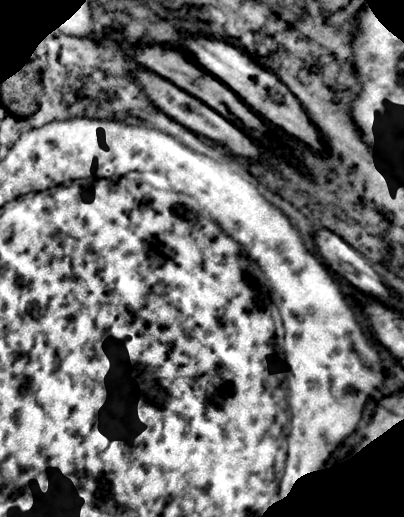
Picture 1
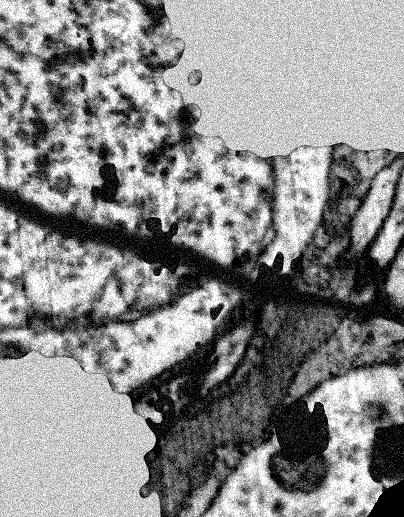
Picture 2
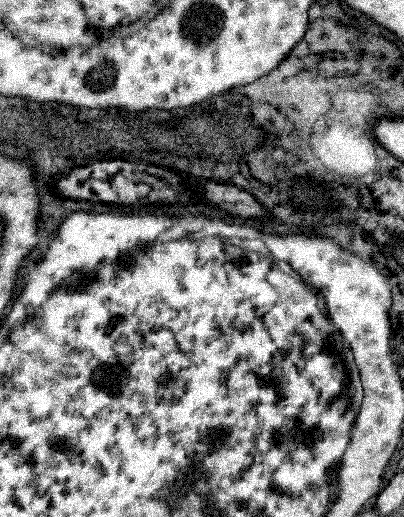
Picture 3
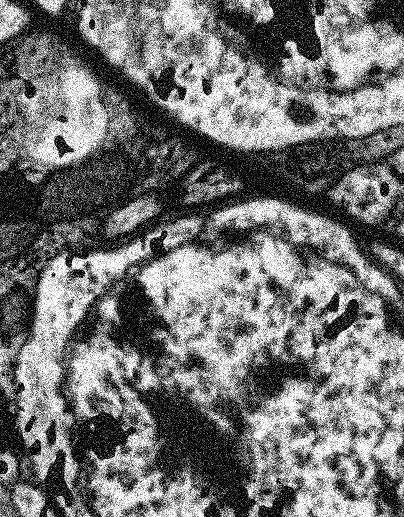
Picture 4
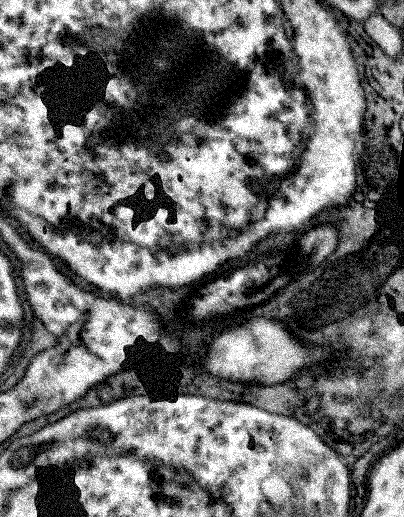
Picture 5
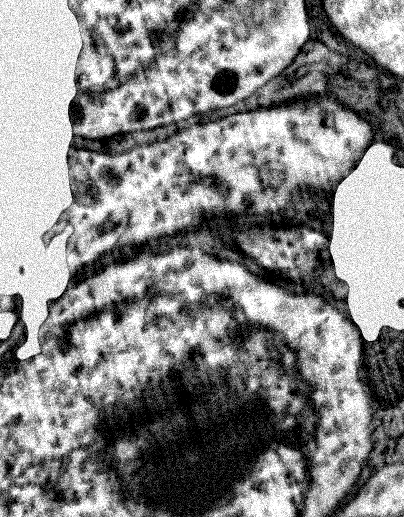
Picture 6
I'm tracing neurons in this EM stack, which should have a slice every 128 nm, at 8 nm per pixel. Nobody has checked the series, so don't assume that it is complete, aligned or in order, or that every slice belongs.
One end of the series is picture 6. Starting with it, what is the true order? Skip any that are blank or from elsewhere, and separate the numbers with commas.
6, 5, 4, 3, 2, 1

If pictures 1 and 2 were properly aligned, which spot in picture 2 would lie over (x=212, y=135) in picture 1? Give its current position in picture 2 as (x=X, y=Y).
(x=320, y=284)

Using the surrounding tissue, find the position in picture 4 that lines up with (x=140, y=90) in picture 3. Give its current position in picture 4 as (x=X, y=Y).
(x=251, y=112)

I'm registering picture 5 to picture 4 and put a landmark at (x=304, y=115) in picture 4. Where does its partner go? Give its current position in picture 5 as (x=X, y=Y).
(x=114, y=441)

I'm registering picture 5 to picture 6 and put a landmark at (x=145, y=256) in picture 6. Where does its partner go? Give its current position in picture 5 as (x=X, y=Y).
(x=147, y=270)

